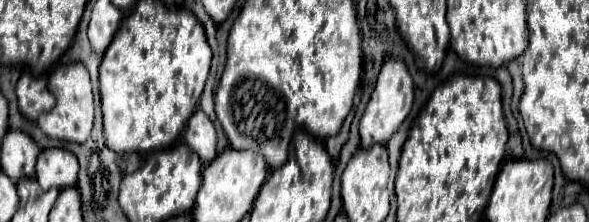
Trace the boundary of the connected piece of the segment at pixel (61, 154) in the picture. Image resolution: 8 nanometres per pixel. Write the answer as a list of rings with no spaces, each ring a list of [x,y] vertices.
[[[47,148],[37,160],[37,182],[41,188],[65,188],[77,182],[77,158],[63,148]]]

